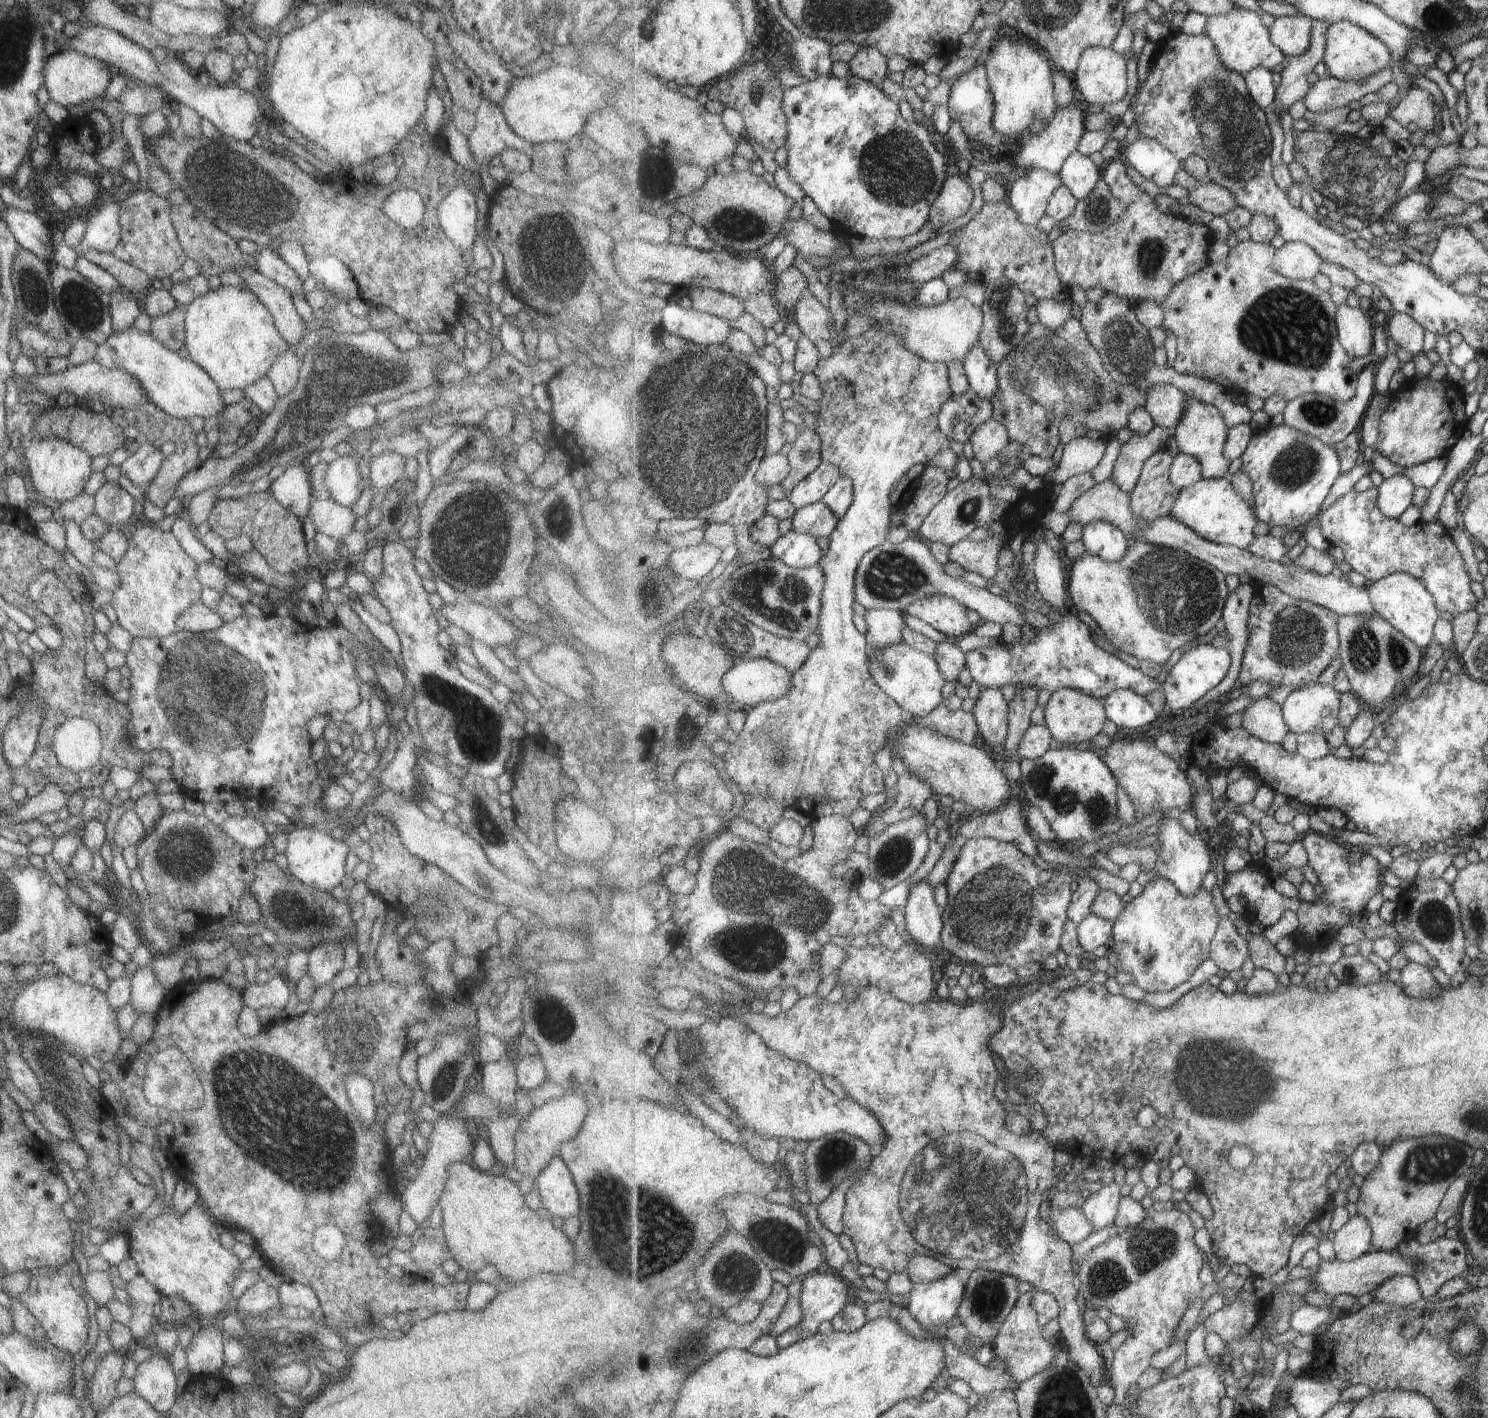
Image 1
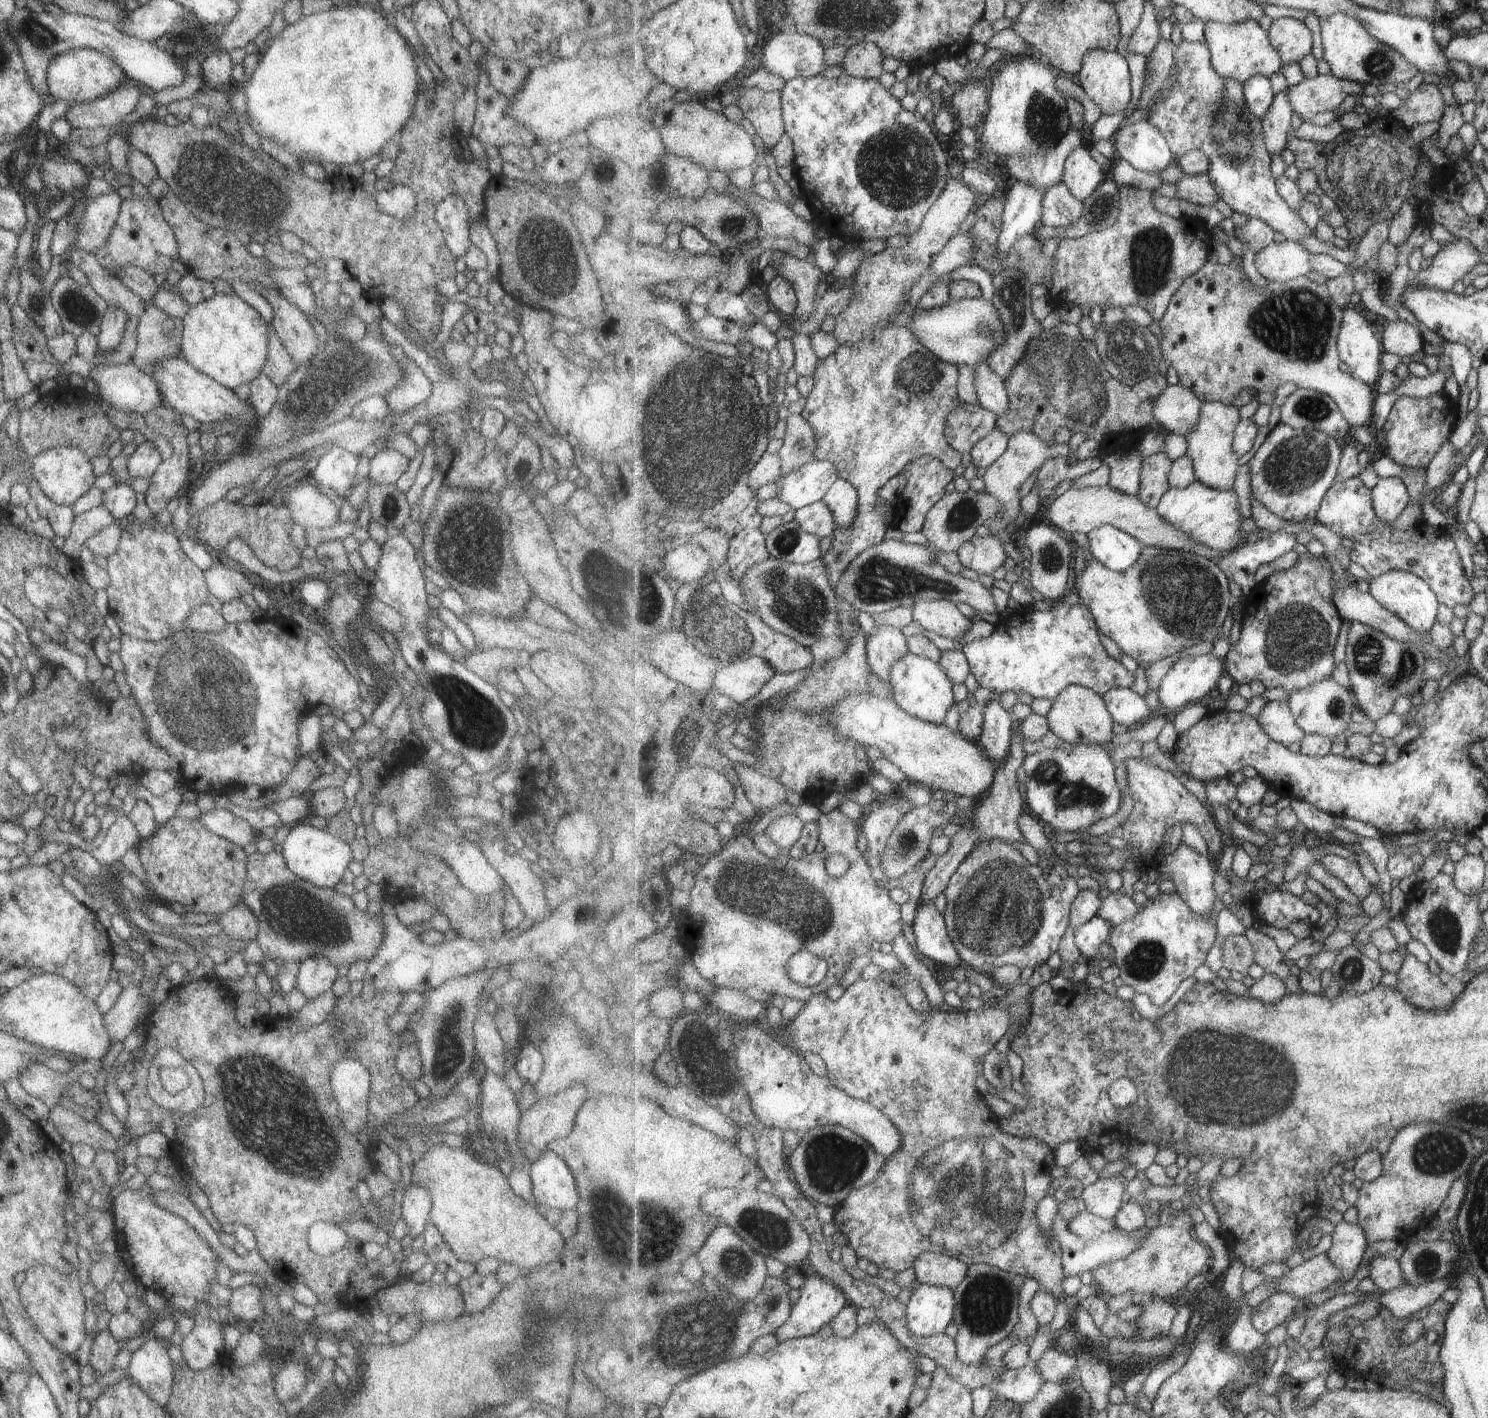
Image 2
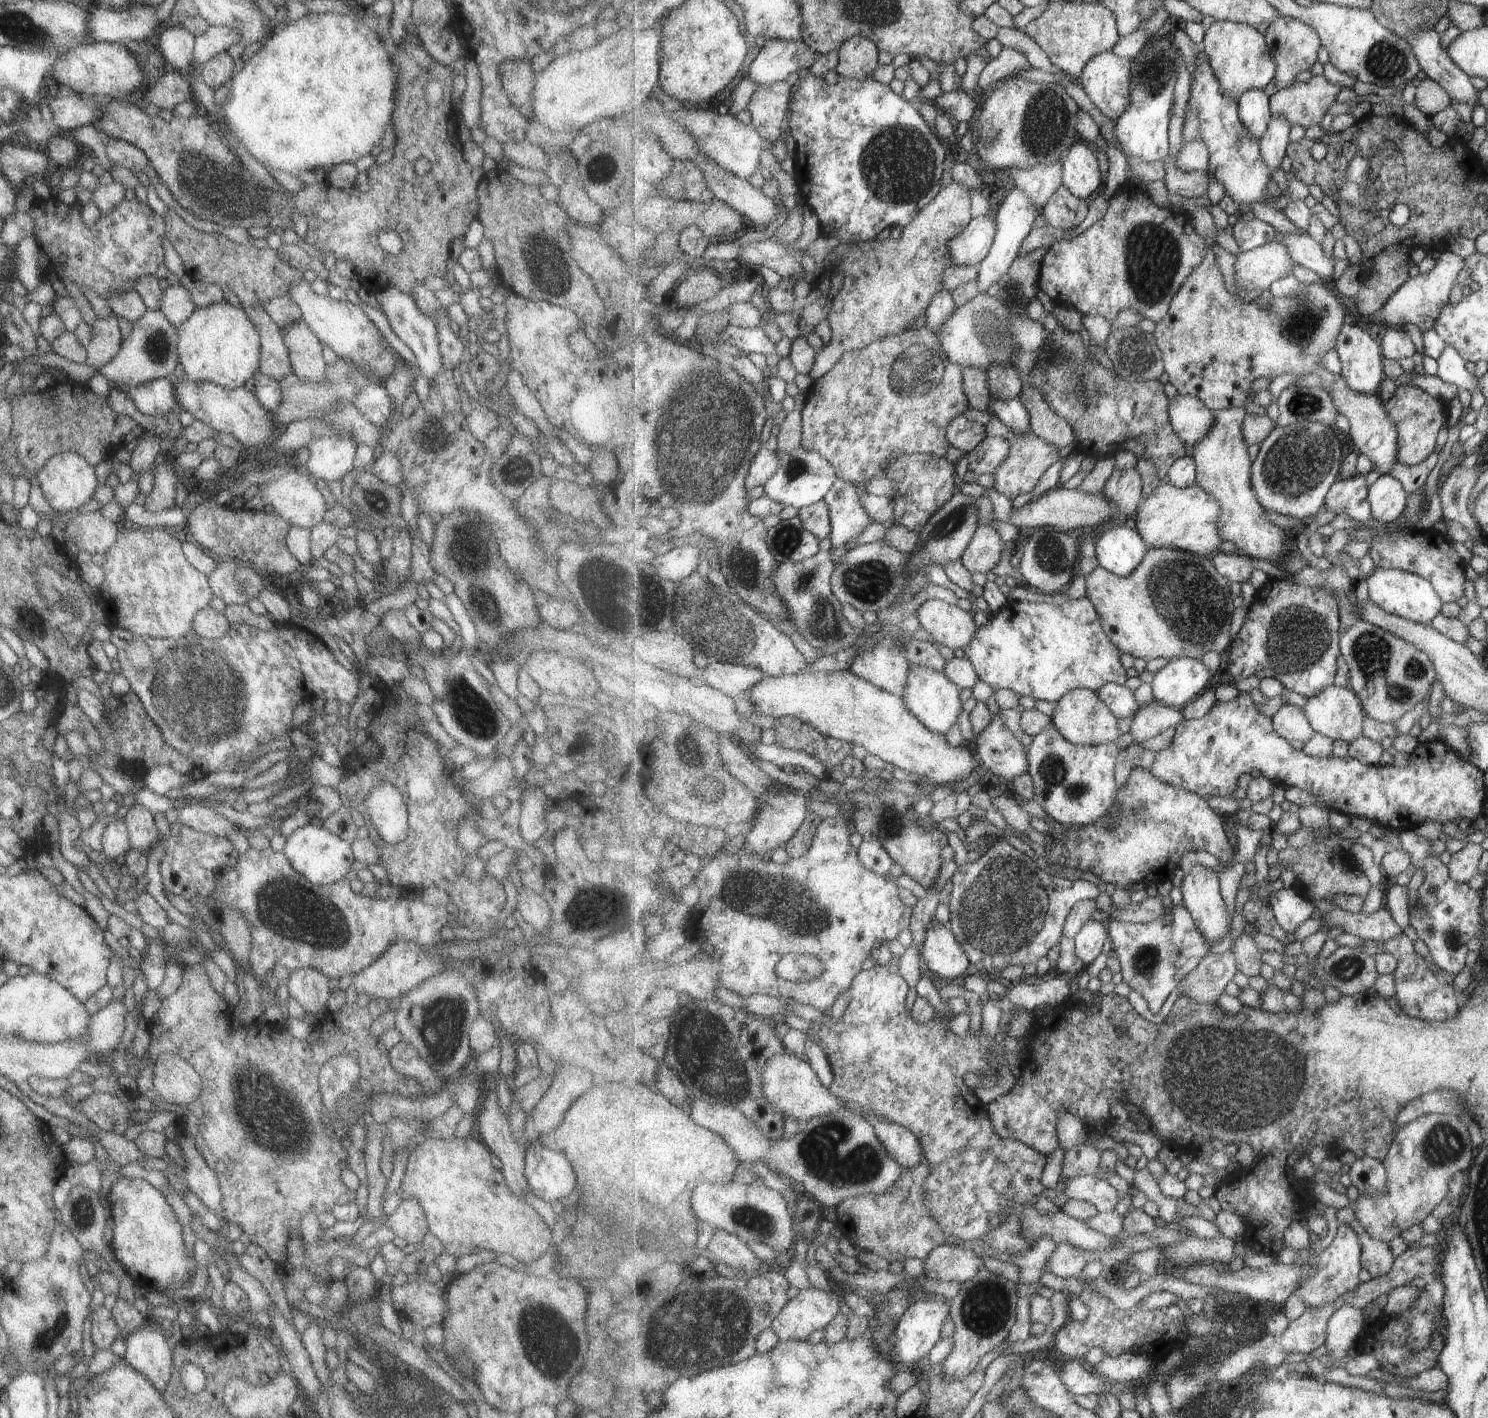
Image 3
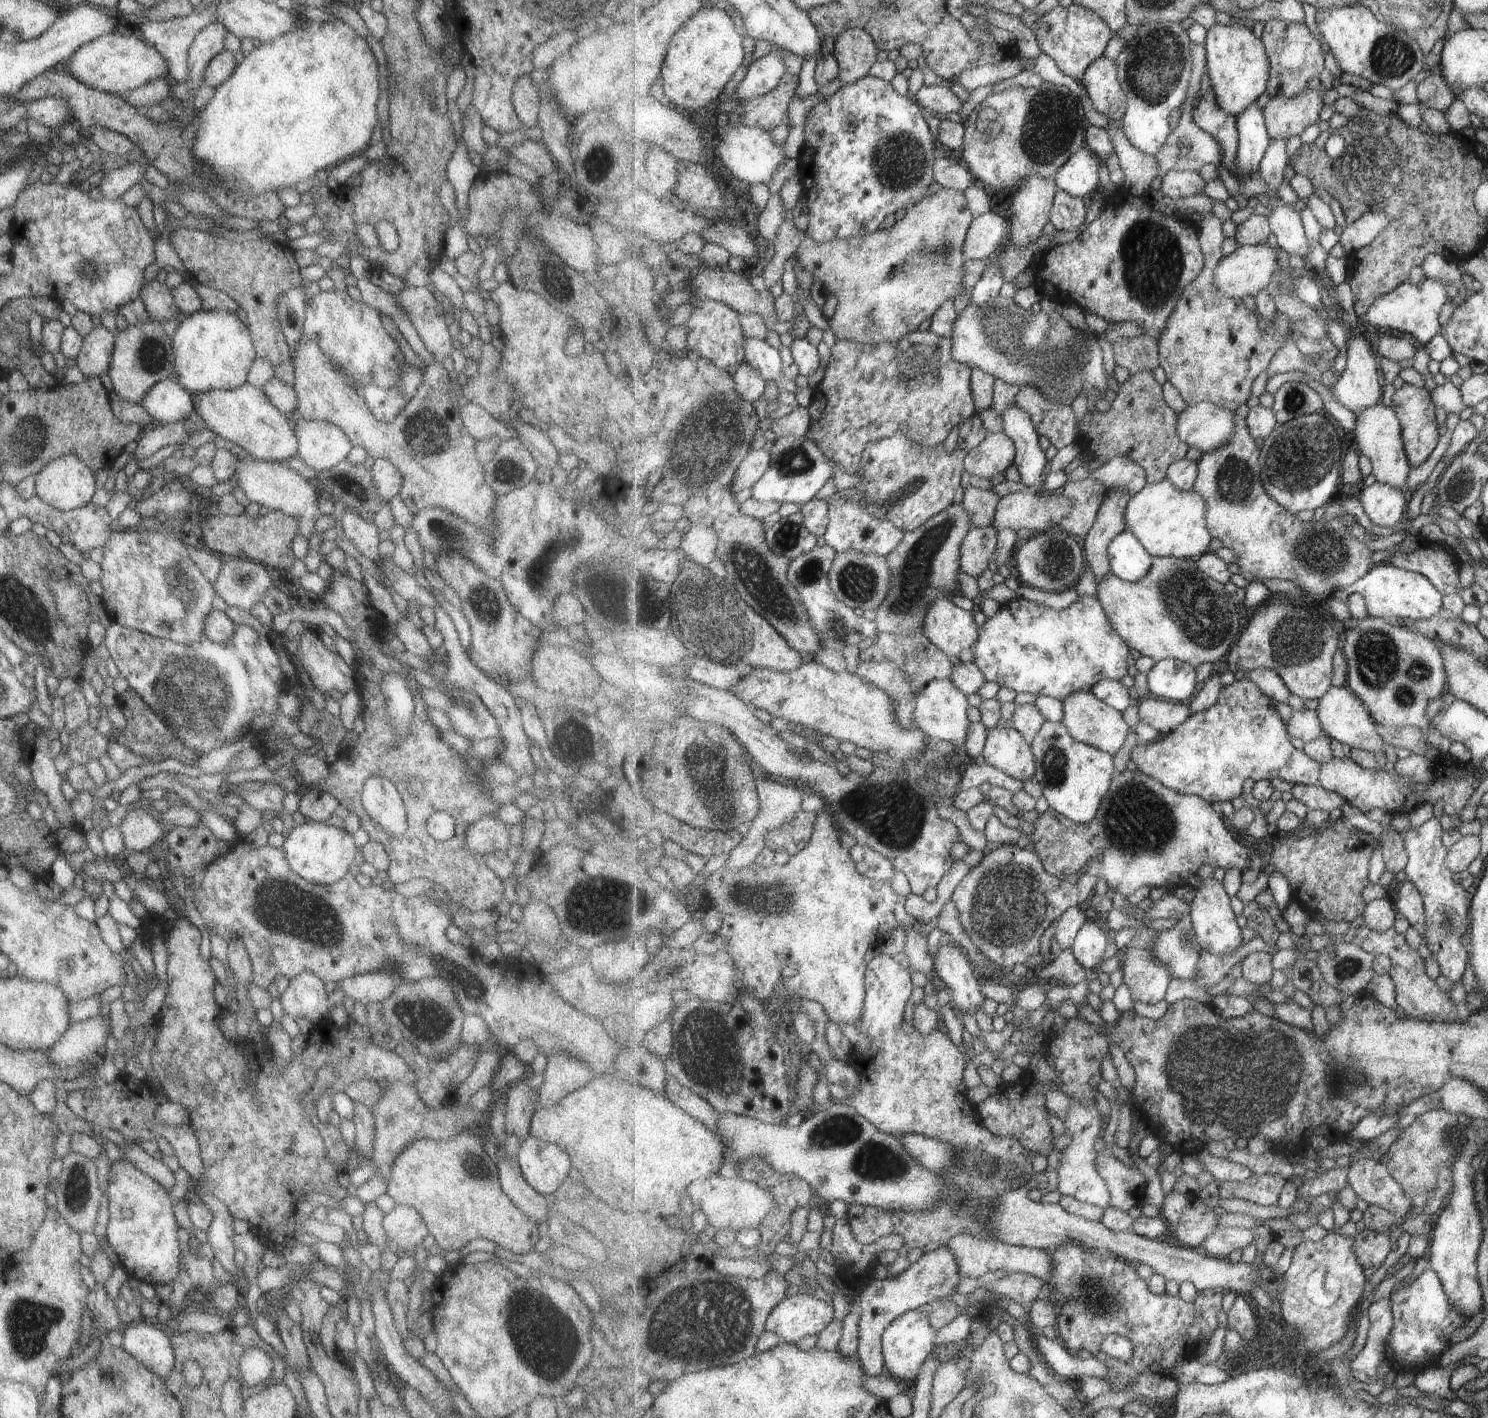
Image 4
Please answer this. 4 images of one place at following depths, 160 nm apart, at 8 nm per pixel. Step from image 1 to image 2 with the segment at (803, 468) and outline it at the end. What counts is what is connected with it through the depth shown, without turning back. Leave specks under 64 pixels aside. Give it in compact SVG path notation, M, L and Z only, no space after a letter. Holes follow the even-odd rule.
M793 410L788 417L783 442L782 447L777 452L782 460L783 474L788 475L791 471L800 469L802 465L815 460L816 432L800 411ZM788 428L793 430L791 436L789 436Z

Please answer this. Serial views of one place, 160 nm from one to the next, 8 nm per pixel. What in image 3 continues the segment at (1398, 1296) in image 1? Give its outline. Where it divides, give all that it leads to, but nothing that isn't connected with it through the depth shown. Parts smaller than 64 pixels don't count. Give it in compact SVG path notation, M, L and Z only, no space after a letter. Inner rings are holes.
M1357 1218L1350 1222L1349 1226L1355 1230L1355 1234L1359 1236L1361 1242L1363 1269L1370 1273L1372 1279L1389 1274L1396 1260L1389 1244L1381 1242L1377 1238L1371 1238L1369 1232L1363 1228Z

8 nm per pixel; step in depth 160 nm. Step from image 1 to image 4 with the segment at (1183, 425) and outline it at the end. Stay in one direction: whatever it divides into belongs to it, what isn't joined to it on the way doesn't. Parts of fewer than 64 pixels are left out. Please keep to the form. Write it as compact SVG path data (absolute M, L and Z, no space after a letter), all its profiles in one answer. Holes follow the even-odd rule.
M1235 414L1235 420L1238 421L1235 440L1231 444L1225 444L1223 448L1217 448L1215 452L1202 454L1198 461L1198 478L1194 490L1207 502L1206 520L1212 537L1235 553L1239 574L1248 583L1261 583L1267 579L1288 580L1298 585L1307 596L1317 599L1327 598L1337 587L1351 586L1369 574L1376 565L1371 562L1375 551L1350 534L1348 527L1351 523L1342 523L1338 518L1327 519L1325 516L1313 522L1299 521L1293 512L1289 512L1267 492L1262 480L1260 447L1257 447L1257 442L1251 435L1246 418Z

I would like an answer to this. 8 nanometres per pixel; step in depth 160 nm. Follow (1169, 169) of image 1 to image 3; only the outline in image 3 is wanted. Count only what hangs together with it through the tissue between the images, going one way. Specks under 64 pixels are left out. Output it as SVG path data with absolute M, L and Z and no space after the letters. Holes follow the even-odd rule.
M1161 32L1131 60L1131 105L1116 122L1116 138L1124 154L1143 158L1147 162L1165 161L1170 155L1170 121L1173 116L1173 92L1177 82L1177 58L1183 53L1175 45L1172 32Z

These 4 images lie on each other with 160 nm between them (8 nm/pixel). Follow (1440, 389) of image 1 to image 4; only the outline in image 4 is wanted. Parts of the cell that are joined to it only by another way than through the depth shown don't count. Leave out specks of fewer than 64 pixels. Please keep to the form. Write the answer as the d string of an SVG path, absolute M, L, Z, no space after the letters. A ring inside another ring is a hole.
M1404 384L1395 394L1393 408L1402 425L1402 438L1409 462L1414 468L1421 467L1432 453L1441 445L1439 423L1437 422L1437 407L1432 400L1430 390L1425 386L1417 388L1411 384Z

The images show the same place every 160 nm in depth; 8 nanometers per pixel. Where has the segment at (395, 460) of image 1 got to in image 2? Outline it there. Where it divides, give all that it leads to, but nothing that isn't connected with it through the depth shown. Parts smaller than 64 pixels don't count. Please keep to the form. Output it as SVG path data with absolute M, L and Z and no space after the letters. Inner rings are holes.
M383 448L369 459L368 480L371 483L393 485L399 476L405 472L407 462L409 459L396 449Z

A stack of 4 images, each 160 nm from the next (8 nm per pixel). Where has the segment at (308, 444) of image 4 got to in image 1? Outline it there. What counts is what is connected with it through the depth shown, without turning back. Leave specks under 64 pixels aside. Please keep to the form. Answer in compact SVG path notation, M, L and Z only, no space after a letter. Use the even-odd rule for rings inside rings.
M337 457L327 463L323 484L330 499L344 507L350 507L363 490L363 481L357 472L357 463L351 457Z

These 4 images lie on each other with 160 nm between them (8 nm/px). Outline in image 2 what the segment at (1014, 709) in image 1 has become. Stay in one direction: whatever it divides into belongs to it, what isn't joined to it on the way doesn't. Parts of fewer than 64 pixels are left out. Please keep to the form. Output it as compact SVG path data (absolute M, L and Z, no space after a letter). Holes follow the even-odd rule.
M1020 726L1014 728L1013 747L1010 750L1010 756L1007 757L1003 764L999 765L996 769L994 776L993 786L990 788L989 793L980 801L980 804L970 815L965 819L963 826L959 832L952 836L950 847L946 853L943 853L932 866L931 870L927 873L924 884L921 890L921 898L923 903L933 901L939 894L944 894L949 886L951 877L961 863L975 850L975 847L980 843L981 838L1003 839L1009 842L1026 842L1025 835L1021 830L1019 819L1021 815L1026 812L1025 798L1021 796L1021 788L1019 788L1019 780L1017 780L1017 770L1023 766L1027 752L1023 748L1023 733Z

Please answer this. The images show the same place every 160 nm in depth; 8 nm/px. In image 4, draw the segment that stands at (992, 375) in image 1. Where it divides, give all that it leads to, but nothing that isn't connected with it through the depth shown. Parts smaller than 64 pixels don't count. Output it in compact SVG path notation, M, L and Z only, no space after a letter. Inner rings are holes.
M1016 405L1011 406L1005 412L1003 416L1004 421L1004 434L1007 434L1013 440L1016 447L1016 460L1014 463L1017 465L1018 471L1020 472L1021 482L1033 488L1035 493L1046 494L1050 492L1044 492L1041 490L1043 488L1043 482L1045 482L1045 464L1050 463L1047 461L1047 456L1045 456L1045 451L1041 448L1041 438L1033 424L1031 416L1025 411L1018 408Z

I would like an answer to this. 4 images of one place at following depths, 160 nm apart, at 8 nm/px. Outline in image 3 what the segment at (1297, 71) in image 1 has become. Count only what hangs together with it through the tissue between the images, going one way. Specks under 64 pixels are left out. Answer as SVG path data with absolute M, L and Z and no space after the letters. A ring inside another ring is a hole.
M1272 116L1269 128L1260 142L1263 162L1267 164L1271 174L1279 170L1283 158L1287 156L1287 150L1291 144L1291 132L1292 126L1285 116Z

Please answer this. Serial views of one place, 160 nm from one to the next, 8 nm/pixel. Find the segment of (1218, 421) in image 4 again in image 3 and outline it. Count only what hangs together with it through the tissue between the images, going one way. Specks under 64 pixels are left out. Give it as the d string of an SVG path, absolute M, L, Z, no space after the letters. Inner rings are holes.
M1178 395L1171 399L1170 420L1185 445L1197 446L1215 428L1218 411L1211 410L1198 397Z

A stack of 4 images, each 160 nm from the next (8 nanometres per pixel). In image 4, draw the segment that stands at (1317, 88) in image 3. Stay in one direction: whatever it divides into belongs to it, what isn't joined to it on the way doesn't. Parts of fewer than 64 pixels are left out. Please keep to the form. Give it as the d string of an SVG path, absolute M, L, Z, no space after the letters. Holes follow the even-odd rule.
M1307 88L1295 98L1275 96L1264 108L1268 132L1272 140L1289 141L1301 136L1310 125L1318 125L1321 120L1325 90Z

